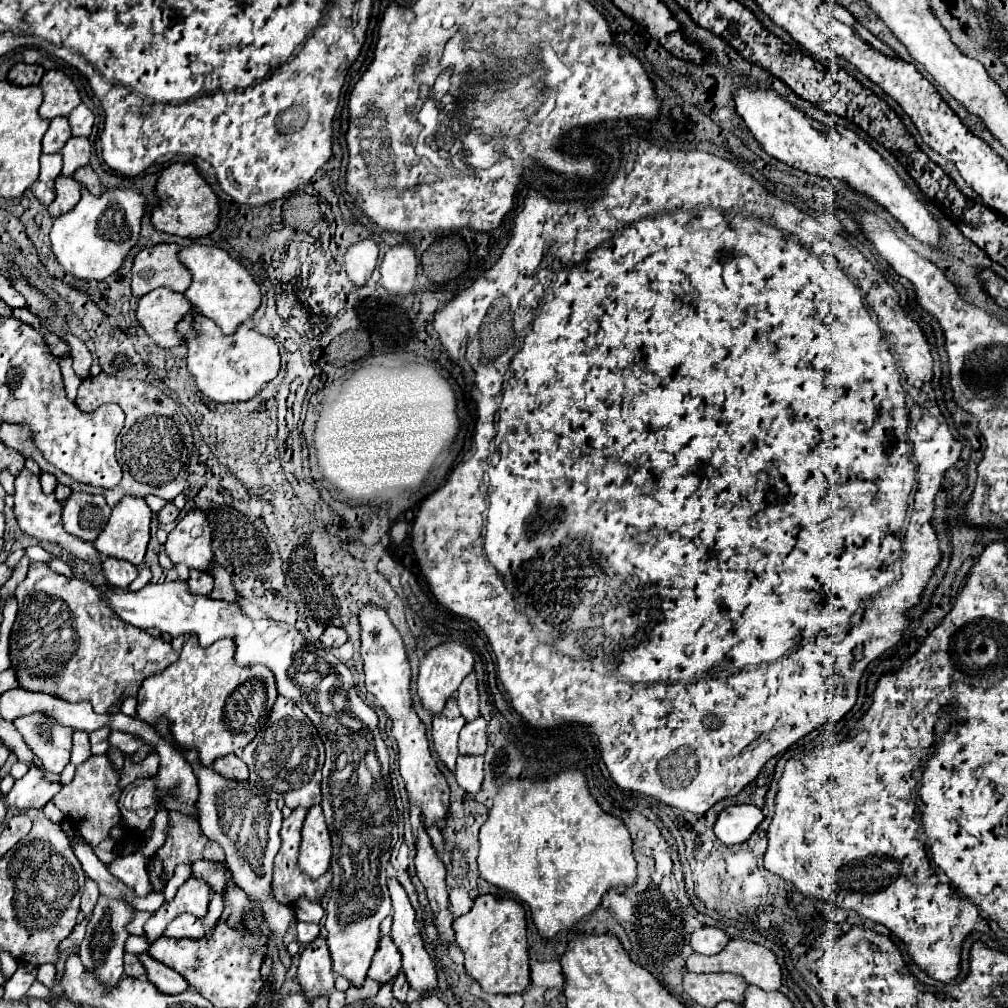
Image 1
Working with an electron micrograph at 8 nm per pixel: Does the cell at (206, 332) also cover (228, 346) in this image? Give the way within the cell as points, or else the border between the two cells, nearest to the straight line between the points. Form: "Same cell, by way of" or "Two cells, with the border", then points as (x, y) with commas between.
Same cell, by way of (214, 346)

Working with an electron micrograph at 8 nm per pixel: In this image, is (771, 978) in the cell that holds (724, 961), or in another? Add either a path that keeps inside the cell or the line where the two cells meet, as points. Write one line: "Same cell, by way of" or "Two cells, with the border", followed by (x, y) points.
Same cell, by way of (753, 959)

